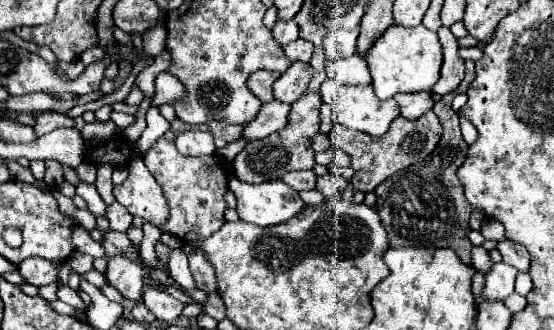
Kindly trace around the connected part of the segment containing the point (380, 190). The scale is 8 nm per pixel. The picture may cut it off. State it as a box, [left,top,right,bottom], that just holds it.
[375,90,473,264]

